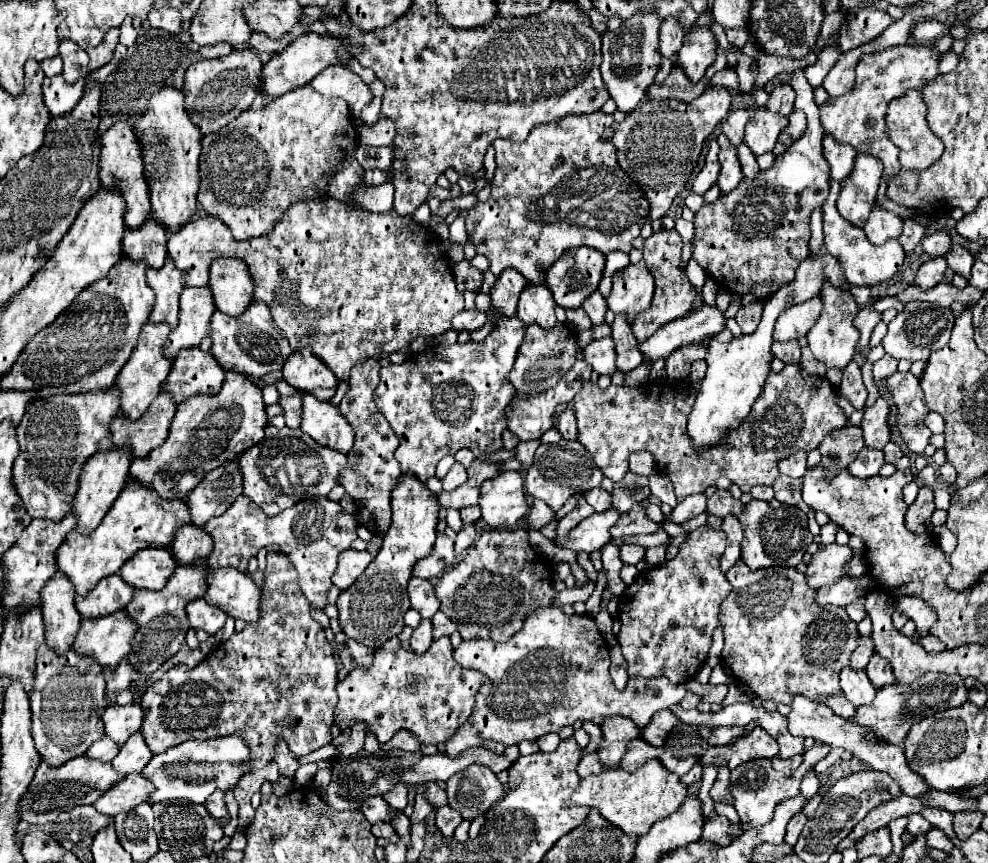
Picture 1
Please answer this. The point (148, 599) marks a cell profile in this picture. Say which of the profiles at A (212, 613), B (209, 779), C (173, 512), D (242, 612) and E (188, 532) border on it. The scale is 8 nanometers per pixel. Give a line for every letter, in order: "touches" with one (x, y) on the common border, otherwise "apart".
A: touches (185, 609)
B: apart
C: apart
D: touches (206, 583)
E: touches (191, 565)

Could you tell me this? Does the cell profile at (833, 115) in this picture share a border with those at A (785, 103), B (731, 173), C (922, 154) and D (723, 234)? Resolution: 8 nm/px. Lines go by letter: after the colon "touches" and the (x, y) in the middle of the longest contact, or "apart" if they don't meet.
A: apart
B: apart
C: touches (885, 124)
D: touches (820, 120)

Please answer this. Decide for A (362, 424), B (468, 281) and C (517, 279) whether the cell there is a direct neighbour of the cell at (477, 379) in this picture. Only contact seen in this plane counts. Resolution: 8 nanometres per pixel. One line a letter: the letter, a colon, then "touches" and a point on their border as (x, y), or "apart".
A: touches (388, 423)
B: apart
C: touches (507, 316)

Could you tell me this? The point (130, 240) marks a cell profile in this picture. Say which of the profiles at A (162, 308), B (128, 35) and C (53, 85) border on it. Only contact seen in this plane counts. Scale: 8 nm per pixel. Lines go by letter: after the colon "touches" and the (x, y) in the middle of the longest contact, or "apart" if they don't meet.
A: touches (159, 267)
B: apart
C: apart

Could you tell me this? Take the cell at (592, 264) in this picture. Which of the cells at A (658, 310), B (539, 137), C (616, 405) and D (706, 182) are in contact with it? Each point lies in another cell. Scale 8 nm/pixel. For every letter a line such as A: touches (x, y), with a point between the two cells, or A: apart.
A: apart
B: touches (572, 249)
C: apart
D: apart

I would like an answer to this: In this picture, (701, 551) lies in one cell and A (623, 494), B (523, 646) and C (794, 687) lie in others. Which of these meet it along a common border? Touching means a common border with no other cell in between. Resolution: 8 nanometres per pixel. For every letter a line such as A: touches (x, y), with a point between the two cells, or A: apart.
A: apart
B: touches (658, 677)
C: touches (725, 598)

